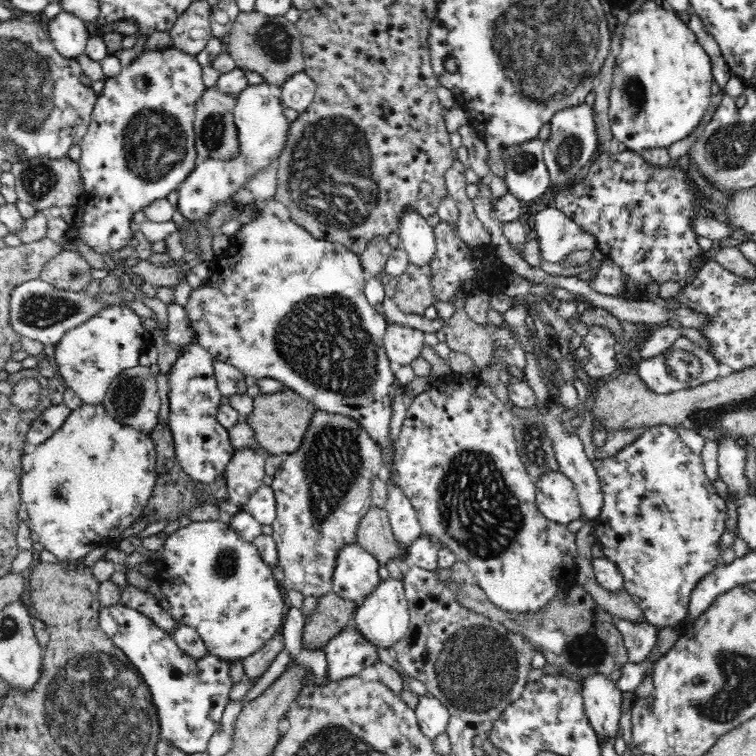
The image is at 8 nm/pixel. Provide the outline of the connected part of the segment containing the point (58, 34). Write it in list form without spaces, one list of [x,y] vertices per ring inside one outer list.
[[[61,12],[48,22],[47,32],[54,48],[66,58],[76,59],[85,52],[89,39],[86,23],[76,15]]]

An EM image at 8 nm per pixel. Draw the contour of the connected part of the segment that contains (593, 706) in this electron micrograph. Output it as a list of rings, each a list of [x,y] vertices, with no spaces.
[[[600,674],[588,676],[580,682],[585,714],[599,739],[602,740],[602,736],[614,738],[621,717],[623,692],[614,681]]]

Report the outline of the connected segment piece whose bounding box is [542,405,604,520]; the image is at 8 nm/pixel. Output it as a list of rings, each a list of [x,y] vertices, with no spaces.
[[[552,406],[552,408],[542,409],[542,423],[548,434],[550,445],[554,451],[556,461],[558,461],[559,470],[562,471],[574,484],[579,496],[579,503],[588,520],[595,519],[600,514],[600,508],[604,501],[602,500],[602,491],[600,491],[600,481],[596,475],[596,469],[586,452],[580,438],[576,434],[571,434],[562,427],[562,420],[565,416],[563,409],[560,406]]]

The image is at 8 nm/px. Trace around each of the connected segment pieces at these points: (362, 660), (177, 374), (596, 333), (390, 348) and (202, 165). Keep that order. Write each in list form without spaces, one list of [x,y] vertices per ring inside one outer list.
[[[347,625],[336,637],[325,644],[323,650],[328,658],[327,681],[343,680],[350,676],[359,676],[365,668],[374,666],[379,661],[378,647],[364,638],[358,627]]]
[[[198,343],[186,345],[168,374],[170,379],[169,421],[175,453],[183,471],[195,481],[210,484],[223,474],[235,448],[230,444],[228,429],[218,423],[216,410],[222,394],[214,377],[213,356]]]
[[[597,325],[588,328],[587,334],[583,336],[581,344],[586,346],[591,354],[590,361],[584,363],[584,370],[587,370],[591,379],[597,378],[597,382],[604,376],[618,373],[617,363],[614,359],[616,356],[614,351],[616,339],[614,337],[610,329]]]
[[[388,322],[383,338],[387,357],[392,364],[409,365],[424,348],[424,333],[397,322]]]
[[[249,84],[236,96],[236,104],[233,110],[235,125],[237,126],[240,154],[224,162],[214,159],[198,159],[198,164],[188,179],[180,184],[178,191],[177,209],[180,214],[189,221],[199,219],[208,220],[211,216],[210,210],[225,203],[246,181],[253,175],[267,167],[270,162],[276,161],[284,148],[288,122],[282,113],[284,105],[276,98],[270,90],[270,85]]]

